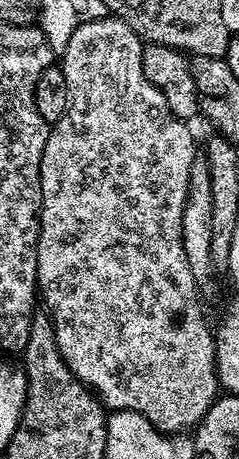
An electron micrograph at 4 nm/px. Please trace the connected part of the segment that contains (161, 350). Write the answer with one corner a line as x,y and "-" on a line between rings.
106,16
99,20
91,20
87,24
79,24
79,28
75,28
75,32
71,36
71,40
67,40
67,48
60,55
59,65
63,73
67,76
67,88
69,89
69,107
67,112
57,122
52,123
49,135
47,136
47,144
43,148
43,160
41,161
41,216
37,227
37,288
39,291
39,302
43,305
44,313
48,314
49,321
53,323
53,331
55,332
55,340
59,344
59,352
63,356
63,360
71,368
71,372
85,386
88,386
94,394
101,400
102,406
106,411
114,410
130,410
131,412
139,412
153,427
160,430
163,434
170,436
180,435
182,432
189,432
196,427
201,421
201,417
205,415
213,407
213,403
219,397
219,383
217,380
217,340
214,331
209,330
209,326
205,323
205,318
201,315
201,306
197,303
197,293
199,287
195,276
191,276
191,267
187,264
187,256
183,256
183,206
187,200
187,186
191,180
191,164
195,157
193,151
193,134
188,130
186,123
182,119
177,118
171,112
171,108
167,108
167,100
165,93
159,88
155,88
155,84
151,84
151,80
147,80
147,76
143,74
143,39
136,34
131,27
124,22
122,18
114,18

